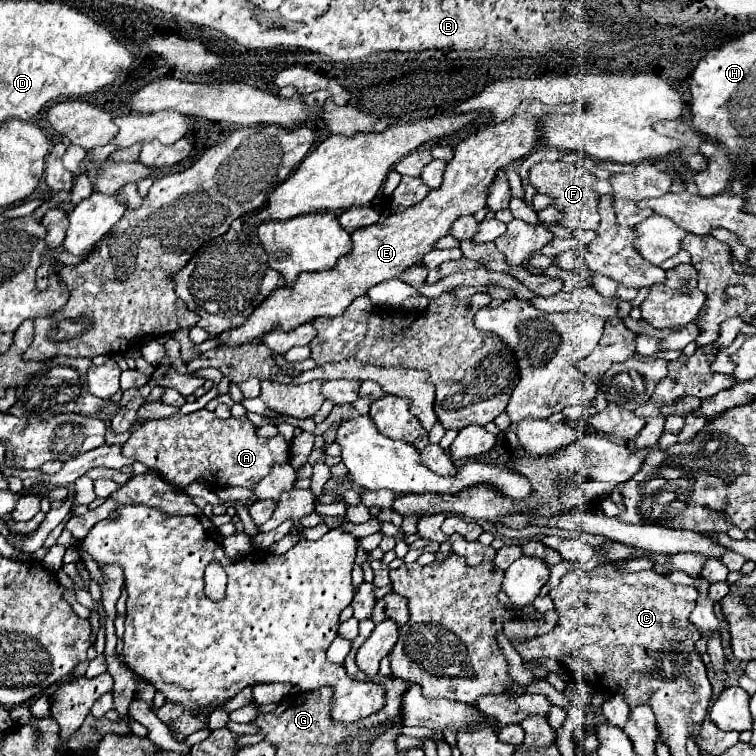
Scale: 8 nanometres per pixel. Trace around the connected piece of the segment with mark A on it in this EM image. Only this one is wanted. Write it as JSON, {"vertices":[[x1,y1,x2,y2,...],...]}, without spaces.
{"vertices":[[200,409,190,415,170,415,162,419,146,419,132,435,130,439,122,445,122,455,124,457,134,457,136,461,144,463,146,467,158,471,166,483,176,487,178,491,184,491,190,483,206,483,218,489,226,487,256,487,260,479,264,479,274,465,278,463,288,463,288,443,282,435,276,435,272,439,260,439,254,435,256,427,244,417,244,419,218,419,214,411]]}

